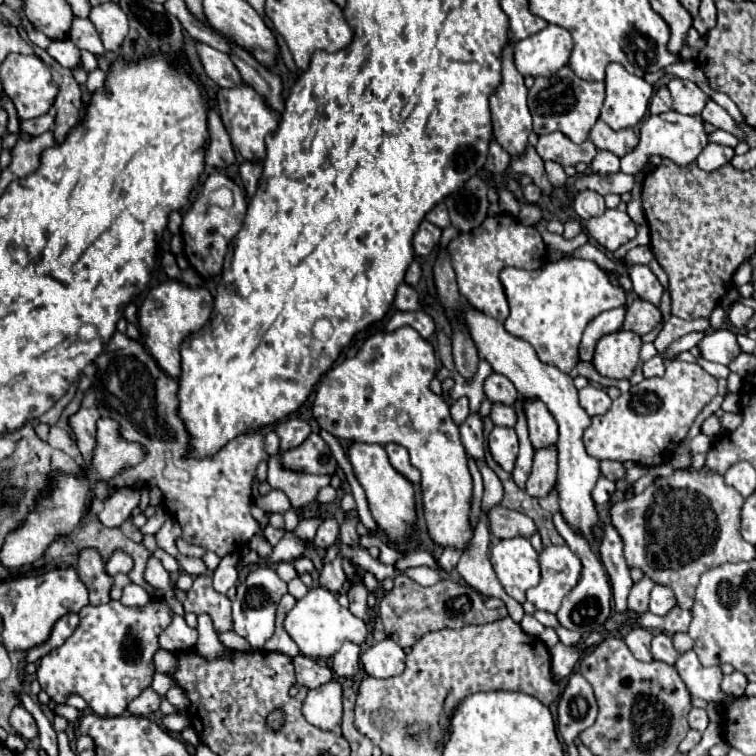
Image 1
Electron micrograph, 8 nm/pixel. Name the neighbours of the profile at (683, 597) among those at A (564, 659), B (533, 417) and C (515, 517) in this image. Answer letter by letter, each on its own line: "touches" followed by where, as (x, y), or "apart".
A: apart
B: apart
C: apart

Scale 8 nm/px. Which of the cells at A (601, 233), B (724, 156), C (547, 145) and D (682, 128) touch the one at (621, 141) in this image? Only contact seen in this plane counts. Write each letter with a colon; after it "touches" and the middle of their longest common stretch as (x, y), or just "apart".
A: apart
B: apart
C: touches (593, 143)
D: touches (633, 148)

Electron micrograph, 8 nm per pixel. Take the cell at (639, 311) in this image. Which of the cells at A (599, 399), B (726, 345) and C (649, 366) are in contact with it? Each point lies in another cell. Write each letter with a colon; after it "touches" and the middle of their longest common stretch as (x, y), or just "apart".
A: apart
B: apart
C: apart

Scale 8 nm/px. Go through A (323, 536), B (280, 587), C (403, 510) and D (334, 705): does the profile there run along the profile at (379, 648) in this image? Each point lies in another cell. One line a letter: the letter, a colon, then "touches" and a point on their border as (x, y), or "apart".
A: apart
B: apart
C: apart
D: apart

